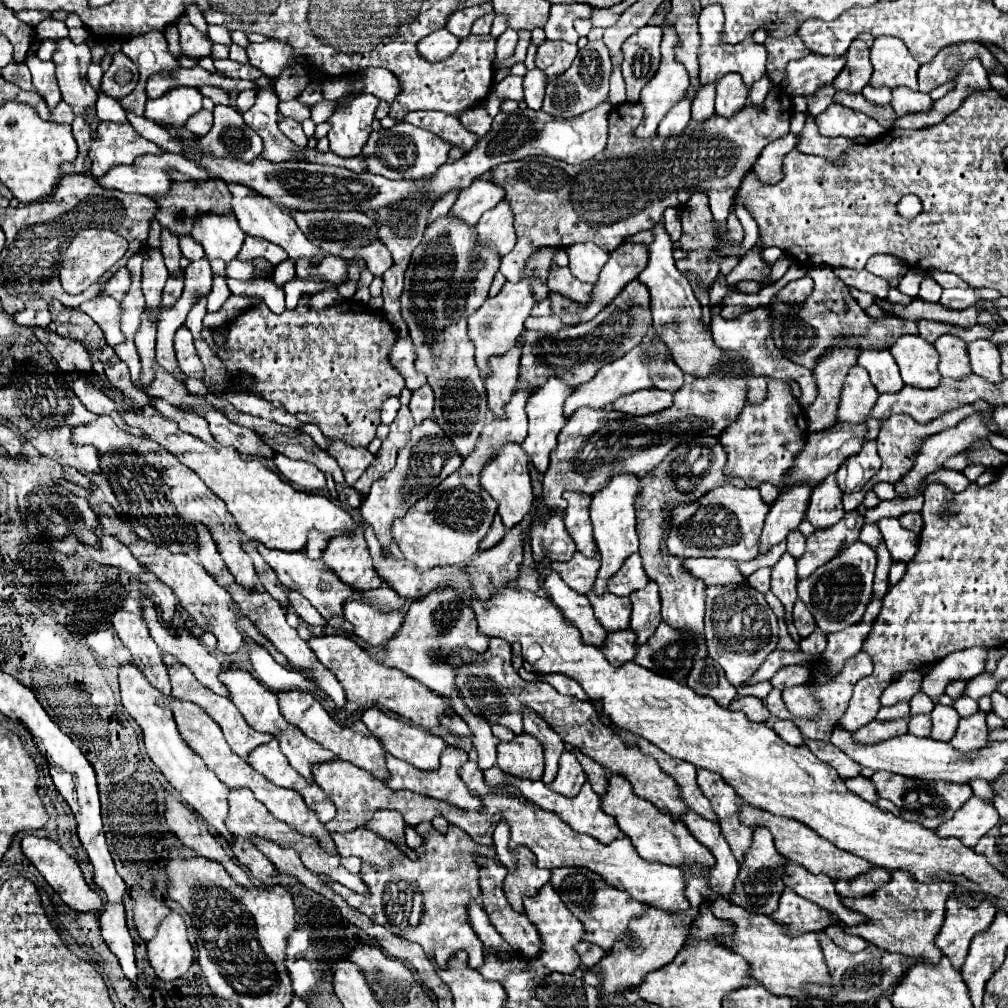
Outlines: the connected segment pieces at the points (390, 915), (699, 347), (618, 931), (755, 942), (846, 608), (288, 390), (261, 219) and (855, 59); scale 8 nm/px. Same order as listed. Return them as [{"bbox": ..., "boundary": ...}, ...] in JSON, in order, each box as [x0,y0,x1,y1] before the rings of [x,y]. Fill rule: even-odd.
[{"bbox":[330,823,496,969],"boundary":[[[420,823],[414,828],[424,839],[424,843],[416,849],[416,853],[424,853],[418,855],[418,859],[408,859],[392,841],[378,837],[368,829],[332,833],[341,857],[356,855],[362,859],[362,881],[366,883],[370,895],[362,897],[354,891],[348,891],[340,883],[332,883],[330,887],[354,909],[360,907],[362,913],[366,911],[372,921],[386,927],[394,935],[420,943],[426,955],[432,957],[438,967],[444,967],[454,951],[464,949],[468,953],[470,967],[478,969],[484,963],[484,945],[476,937],[468,919],[468,905],[480,895],[480,867],[476,865],[474,857],[496,857],[496,851],[494,847],[476,845],[462,829],[456,829],[454,825],[450,825],[446,835],[436,831],[432,823]]]},{"bbox":[640,225,736,379],"boundary":[[[656,225],[652,229],[654,233],[654,243],[648,245],[650,249],[650,261],[646,269],[640,273],[640,281],[650,289],[650,307],[652,307],[652,317],[654,317],[654,329],[660,331],[664,343],[668,345],[674,363],[688,375],[706,379],[716,373],[728,371],[736,355],[722,351],[720,347],[714,345],[710,329],[702,323],[702,305],[698,303],[692,287],[688,285],[688,279],[676,269],[674,257],[672,257],[672,241],[670,235],[666,233],[664,225]],[[662,325],[668,325],[668,329],[662,331]]]},{"bbox":[550,867,646,951],"boundary":[[[560,867],[560,869],[552,869],[550,885],[556,889],[556,893],[566,903],[566,907],[584,925],[582,941],[596,943],[604,951],[610,951],[612,945],[618,939],[628,939],[626,937],[626,933],[628,933],[628,929],[626,929],[628,921],[632,917],[640,915],[646,909],[644,903],[638,903],[636,899],[632,899],[628,893],[624,893],[620,889],[612,889],[610,885],[604,885],[604,881],[600,881],[600,877],[596,877],[596,873],[592,873],[590,869],[584,869],[584,867]]]},{"bbox":[710,897,830,1001],"boundary":[[[716,897],[710,903],[710,911],[718,919],[726,919],[728,923],[734,925],[734,935],[730,935],[730,937],[722,935],[722,937],[718,937],[718,941],[722,945],[730,947],[732,951],[736,951],[738,955],[742,955],[750,965],[748,973],[772,995],[784,995],[784,997],[804,1001],[806,999],[804,985],[808,985],[808,983],[830,985],[828,969],[826,969],[826,963],[822,957],[820,943],[816,941],[816,933],[804,933],[800,937],[790,937],[784,931],[784,927],[776,925],[770,917],[752,915],[752,913],[732,905],[724,897]]]},{"bbox":[798,541,876,633],"boundary":[[[862,541],[848,545],[838,557],[816,569],[810,577],[798,581],[798,597],[804,601],[808,611],[814,615],[816,625],[828,633],[842,631],[854,623],[862,621],[866,605],[872,599],[876,551]]]},{"bbox":[214,293,404,447],"boundary":[[[304,293],[296,309],[286,309],[282,315],[272,313],[266,305],[256,305],[238,315],[226,329],[224,351],[214,351],[224,363],[230,377],[248,373],[254,381],[254,391],[266,401],[280,403],[300,421],[316,424],[330,439],[340,439],[352,447],[368,447],[380,425],[382,401],[398,397],[404,389],[404,377],[392,367],[390,353],[398,335],[382,313],[372,311],[358,301],[340,301],[334,307],[316,311],[308,305],[310,295]]]},{"bbox":[228,185,318,261],"boundary":[[[228,185],[228,191],[232,193],[232,211],[238,219],[238,225],[240,229],[246,233],[246,235],[254,235],[254,237],[262,237],[270,243],[276,243],[280,245],[292,261],[298,261],[300,257],[308,255],[310,259],[314,259],[314,255],[318,253],[318,249],[304,237],[304,233],[300,233],[300,229],[296,227],[296,221],[292,221],[292,215],[288,211],[282,211],[276,203],[272,203],[268,197],[262,197],[258,195],[254,189],[246,187],[246,185]]]},{"bbox":[834,33,874,93],"boundary":[[[862,33],[860,37],[856,37],[856,41],[852,41],[848,49],[848,63],[842,69],[842,73],[834,79],[836,89],[856,93],[868,83],[872,75],[872,63],[870,63],[872,43],[874,43],[874,37],[868,33]]]}]

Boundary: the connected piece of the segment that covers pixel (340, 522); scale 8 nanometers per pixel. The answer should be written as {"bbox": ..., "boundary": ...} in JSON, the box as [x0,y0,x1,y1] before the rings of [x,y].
{"bbox":[138,415,360,551],"boundary":[[[152,415],[144,417],[138,425],[146,437],[160,443],[166,451],[176,455],[188,469],[202,477],[202,481],[226,501],[228,511],[236,519],[238,529],[252,541],[264,543],[268,549],[280,551],[300,551],[306,545],[308,531],[328,531],[328,533],[352,533],[360,525],[338,505],[334,505],[324,495],[312,495],[296,491],[292,485],[276,477],[274,471],[266,469],[258,459],[246,459],[238,455],[232,447],[214,447],[198,437],[180,433],[172,421]]]}

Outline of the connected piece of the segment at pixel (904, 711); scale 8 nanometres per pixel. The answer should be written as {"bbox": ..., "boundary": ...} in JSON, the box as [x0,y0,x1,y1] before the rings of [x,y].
{"bbox":[876,701,910,721],"boundary":[[[900,701],[896,705],[890,705],[890,707],[882,707],[880,713],[876,715],[878,721],[892,721],[892,719],[900,719],[900,717],[906,717],[908,715],[908,709],[910,705],[908,701]]]}

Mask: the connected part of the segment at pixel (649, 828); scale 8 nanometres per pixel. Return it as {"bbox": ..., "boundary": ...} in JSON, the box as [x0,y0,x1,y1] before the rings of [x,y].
{"bbox":[600,775,714,869],"boundary":[[[622,775],[608,777],[608,793],[602,797],[600,807],[604,813],[608,813],[616,819],[620,831],[632,841],[634,849],[638,851],[638,855],[642,859],[658,861],[658,863],[666,863],[666,865],[676,865],[676,867],[700,863],[704,869],[710,869],[714,865],[712,853],[692,837],[692,833],[686,829],[686,825],[680,819],[672,817],[664,809],[658,809],[650,801],[636,797],[632,793],[628,781],[624,781]]]}

